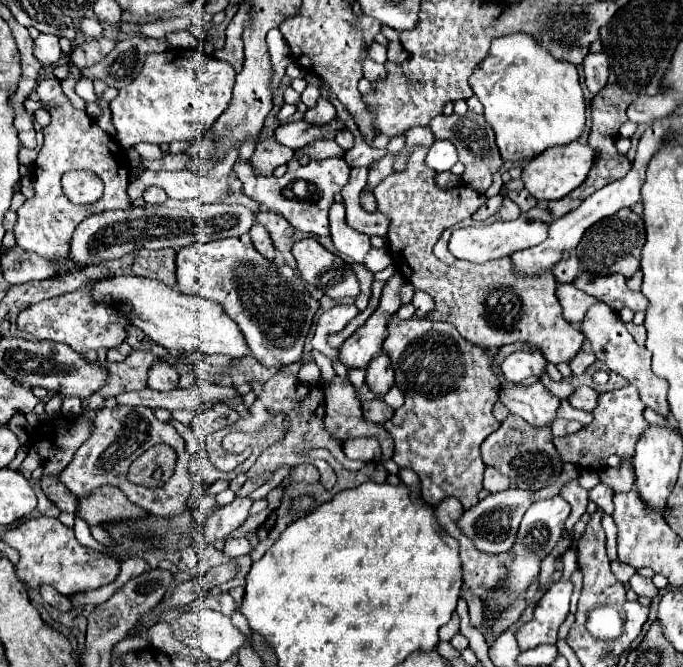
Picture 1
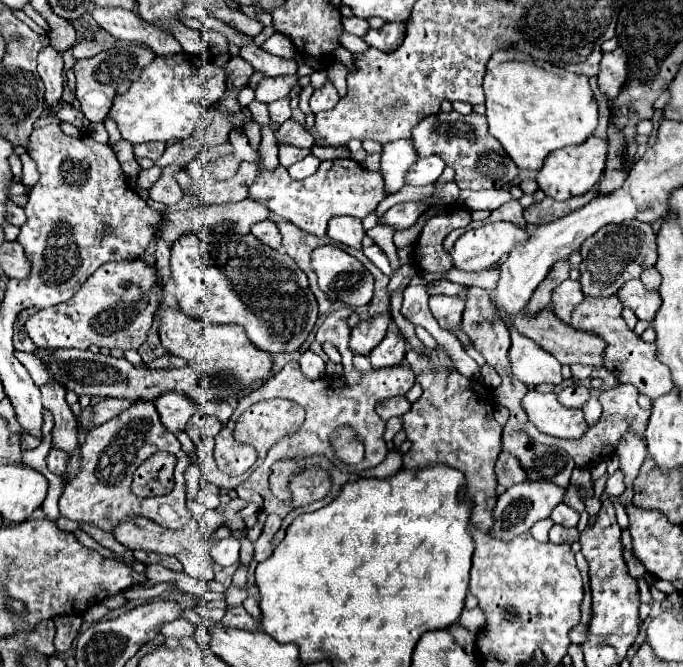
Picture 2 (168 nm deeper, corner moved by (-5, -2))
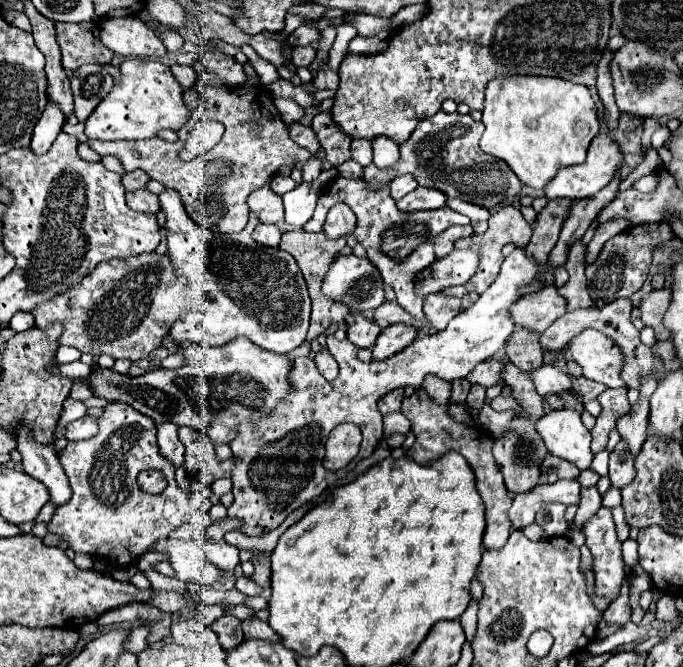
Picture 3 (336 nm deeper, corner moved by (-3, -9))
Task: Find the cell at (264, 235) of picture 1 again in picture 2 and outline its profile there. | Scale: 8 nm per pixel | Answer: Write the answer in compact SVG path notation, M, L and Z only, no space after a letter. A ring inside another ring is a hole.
M270 219L260 221L260 223L256 223L250 231L252 231L252 235L256 235L264 245L268 245L268 247L272 247L272 249L280 249L282 237L280 237L280 231L278 231L278 227L276 227L274 221L270 221Z

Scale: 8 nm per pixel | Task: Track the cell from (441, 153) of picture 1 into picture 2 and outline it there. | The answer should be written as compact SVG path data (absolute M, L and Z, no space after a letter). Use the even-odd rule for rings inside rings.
M430 155L424 159L418 159L414 167L408 171L408 185L430 185L436 183L436 179L442 175L446 163L438 155Z

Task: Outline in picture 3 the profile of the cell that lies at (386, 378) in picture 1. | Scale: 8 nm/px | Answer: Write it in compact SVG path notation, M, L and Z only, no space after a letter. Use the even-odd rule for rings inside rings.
M390 324L384 328L376 340L376 346L372 348L372 358L374 360L384 360L406 348L414 338L418 336L418 328L412 324Z

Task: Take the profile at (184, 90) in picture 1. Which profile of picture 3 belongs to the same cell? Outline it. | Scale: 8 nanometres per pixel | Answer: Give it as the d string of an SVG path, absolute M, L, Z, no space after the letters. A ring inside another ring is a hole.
M126 58L120 62L118 70L120 78L114 80L110 94L84 122L84 134L88 140L144 140L156 136L162 128L178 130L186 124L190 110L184 106L182 88L166 64L156 60Z

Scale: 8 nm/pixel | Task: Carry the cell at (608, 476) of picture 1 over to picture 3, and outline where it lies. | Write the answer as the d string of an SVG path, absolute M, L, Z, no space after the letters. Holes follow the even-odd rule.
M642 378L640 386L640 398L636 404L632 404L630 414L624 414L616 428L622 434L622 438L628 442L630 454L636 456L646 440L646 428L648 428L648 412L650 412L650 396L656 390L658 380L656 378Z

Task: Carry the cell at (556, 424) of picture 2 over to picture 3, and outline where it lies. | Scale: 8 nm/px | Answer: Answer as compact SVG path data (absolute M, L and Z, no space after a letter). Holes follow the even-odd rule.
M550 410L536 420L536 430L544 438L552 456L564 458L576 464L580 470L588 470L592 464L590 432L584 428L580 414L574 410Z

